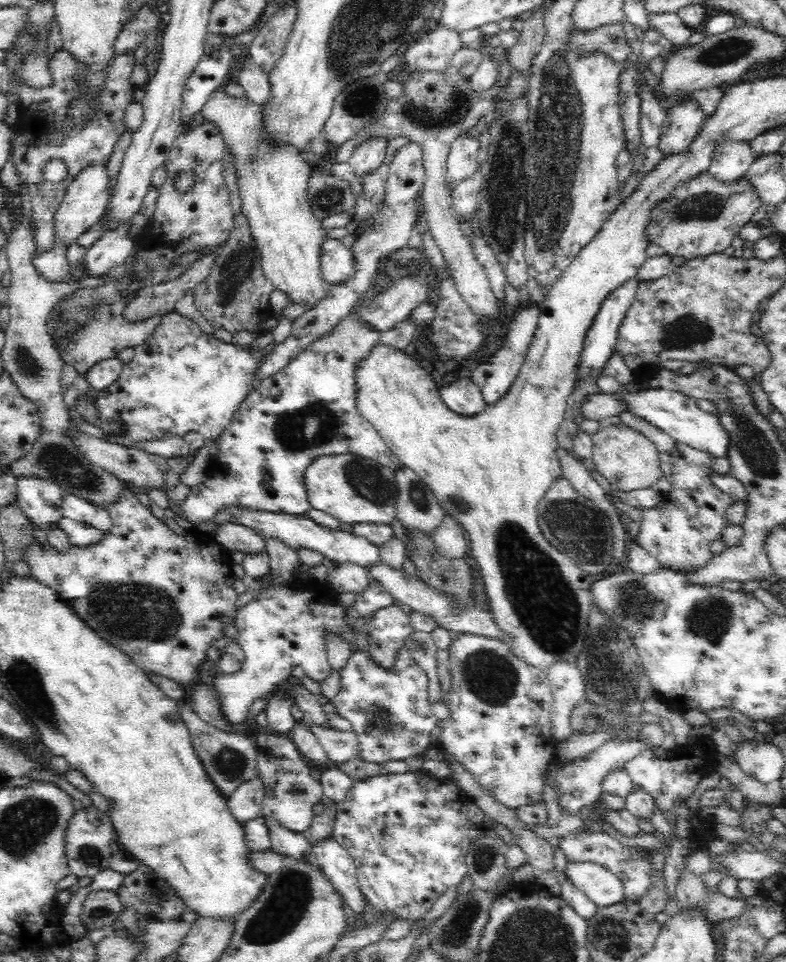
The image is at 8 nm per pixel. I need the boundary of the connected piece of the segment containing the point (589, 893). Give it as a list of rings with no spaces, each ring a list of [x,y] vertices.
[[[568,858],[566,878],[599,907],[607,907],[625,900],[618,877],[606,867],[585,859]]]

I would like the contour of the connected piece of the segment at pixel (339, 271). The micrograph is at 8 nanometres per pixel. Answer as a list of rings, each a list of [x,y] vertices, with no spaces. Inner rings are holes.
[[[327,235],[322,236],[318,246],[318,263],[318,275],[326,285],[350,275],[353,264],[350,250],[340,240]]]

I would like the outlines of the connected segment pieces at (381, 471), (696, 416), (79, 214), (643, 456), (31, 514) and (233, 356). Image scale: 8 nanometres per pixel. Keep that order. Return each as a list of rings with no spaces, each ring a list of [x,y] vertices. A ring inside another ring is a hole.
[[[348,453],[318,458],[306,470],[306,489],[312,508],[331,514],[340,523],[391,525],[400,489],[396,472],[378,462]]]
[[[646,389],[640,392],[622,390],[616,393],[625,395],[627,402],[629,402],[627,409],[630,412],[645,418],[648,422],[669,434],[675,441],[686,443],[696,450],[701,450],[710,459],[730,458],[729,448],[733,442],[732,434],[725,429],[725,426],[722,426],[716,414],[702,411],[696,405],[696,399],[666,389]]]
[[[90,162],[66,186],[66,192],[62,196],[55,212],[55,233],[58,243],[75,242],[78,234],[86,232],[90,226],[100,221],[111,195],[112,186],[114,186],[111,183],[112,181],[108,163],[104,165]]]
[[[625,424],[599,427],[591,434],[593,460],[604,479],[616,485],[620,491],[631,492],[654,485],[663,476],[658,447],[640,430]]]
[[[19,479],[16,502],[33,528],[48,532],[62,520],[62,492],[50,482],[40,479]]]
[[[175,310],[168,313],[163,321],[157,326],[157,329],[153,332],[152,336],[149,336],[143,345],[134,347],[135,355],[129,363],[124,363],[122,372],[118,377],[118,380],[99,391],[97,394],[97,401],[95,406],[98,407],[99,415],[102,418],[102,427],[108,431],[110,437],[112,437],[113,442],[119,442],[125,446],[129,446],[131,442],[136,442],[138,440],[152,440],[152,438],[166,438],[169,434],[176,436],[184,436],[187,432],[199,432],[206,440],[217,441],[221,434],[225,430],[225,426],[228,426],[230,422],[233,421],[235,414],[238,409],[241,408],[242,401],[250,396],[250,393],[257,388],[262,376],[261,376],[261,366],[265,364],[265,360],[269,357],[266,354],[266,350],[252,350],[250,346],[242,348],[242,346],[237,346],[233,344],[232,341],[225,343],[222,340],[216,339],[213,336],[209,336],[204,331],[198,327],[194,321],[182,316]]]

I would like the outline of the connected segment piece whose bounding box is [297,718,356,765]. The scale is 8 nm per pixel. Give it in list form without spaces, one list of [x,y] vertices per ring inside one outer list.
[[[299,719],[298,725],[306,728],[312,733],[312,737],[316,737],[316,742],[322,745],[322,749],[332,761],[332,765],[346,762],[355,758],[356,740],[354,732],[340,731],[327,726],[322,726],[309,719]]]

